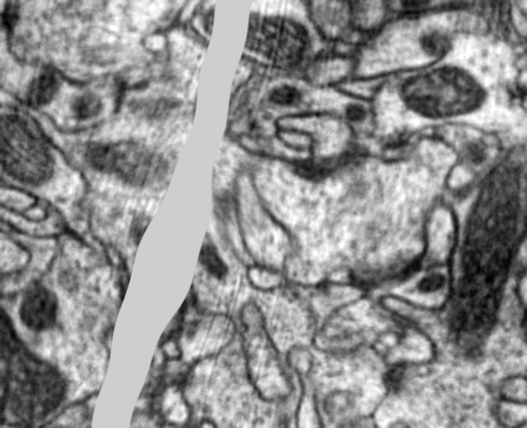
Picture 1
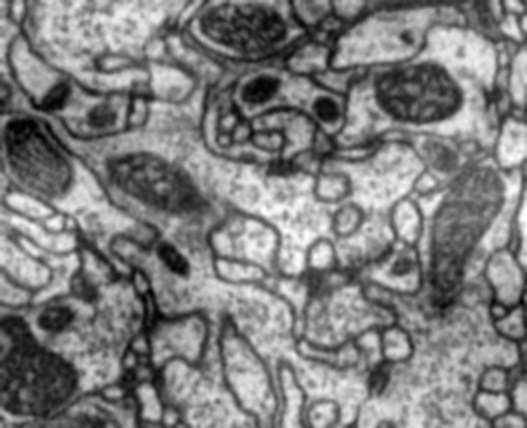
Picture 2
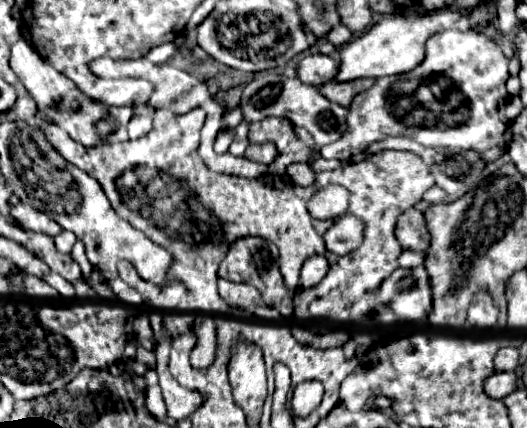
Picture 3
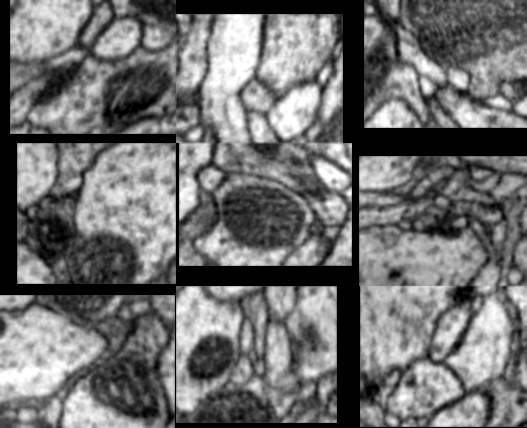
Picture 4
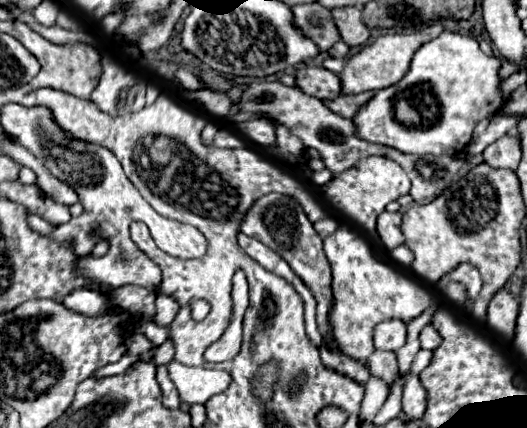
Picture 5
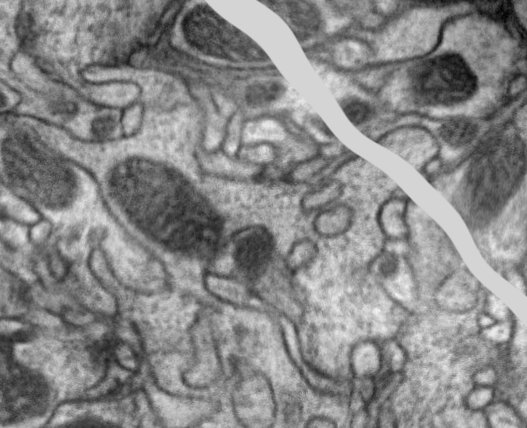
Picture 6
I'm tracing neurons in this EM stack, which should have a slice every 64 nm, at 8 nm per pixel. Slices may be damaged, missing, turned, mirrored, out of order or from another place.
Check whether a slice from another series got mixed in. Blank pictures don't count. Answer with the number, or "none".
4

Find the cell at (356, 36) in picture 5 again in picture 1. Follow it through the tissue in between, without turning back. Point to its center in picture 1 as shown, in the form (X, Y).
(369, 13)

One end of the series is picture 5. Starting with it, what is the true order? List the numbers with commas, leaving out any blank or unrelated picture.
5, 6, 3, 2, 1

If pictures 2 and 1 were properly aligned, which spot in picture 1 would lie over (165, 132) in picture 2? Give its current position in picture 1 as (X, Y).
(155, 118)

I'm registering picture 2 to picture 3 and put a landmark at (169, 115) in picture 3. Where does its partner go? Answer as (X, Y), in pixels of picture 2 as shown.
(169, 107)

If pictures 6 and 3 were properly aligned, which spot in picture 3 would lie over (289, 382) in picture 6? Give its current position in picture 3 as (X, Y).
(281, 349)

